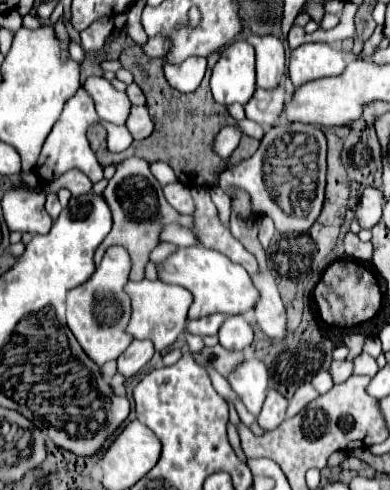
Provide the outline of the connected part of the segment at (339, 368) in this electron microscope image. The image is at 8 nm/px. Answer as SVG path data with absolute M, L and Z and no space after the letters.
M334 361L332 367L330 367L330 373L334 377L334 383L340 383L340 381L346 381L350 375L352 375L352 361Z

